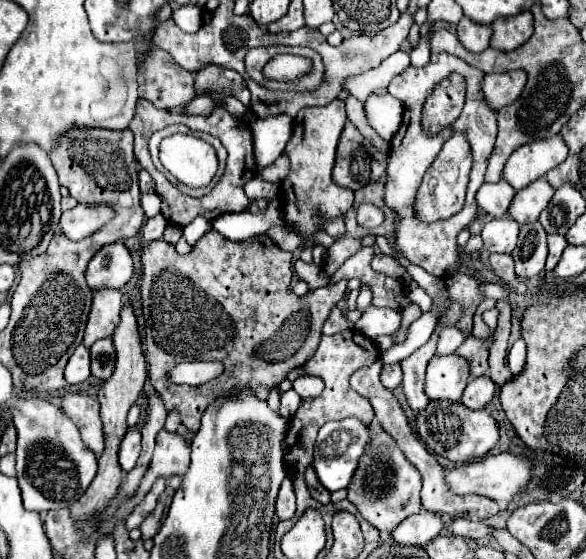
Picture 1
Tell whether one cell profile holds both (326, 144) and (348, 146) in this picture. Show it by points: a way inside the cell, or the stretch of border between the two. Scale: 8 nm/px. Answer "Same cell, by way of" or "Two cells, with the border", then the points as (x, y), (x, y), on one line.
Two cells, with the border (348, 120), (339, 139), (332, 178), (337, 185), (351, 189), (355, 193)

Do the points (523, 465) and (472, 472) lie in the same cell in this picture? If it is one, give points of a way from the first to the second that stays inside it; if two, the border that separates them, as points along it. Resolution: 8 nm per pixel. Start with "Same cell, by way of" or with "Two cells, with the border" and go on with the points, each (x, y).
Same cell, by way of (498, 471)

